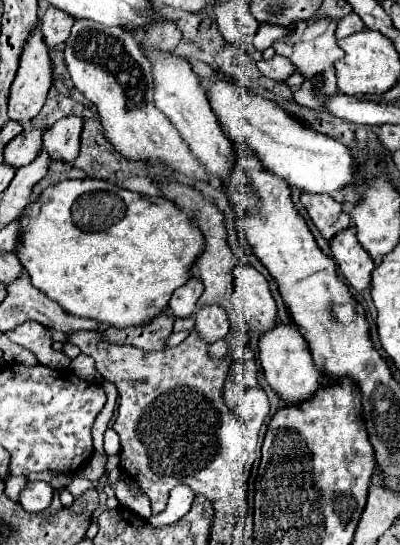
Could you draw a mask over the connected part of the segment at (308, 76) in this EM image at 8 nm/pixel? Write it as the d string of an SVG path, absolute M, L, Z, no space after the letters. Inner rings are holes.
M309 19L309 21L297 21L295 31L289 39L273 45L277 55L287 57L297 71L305 77L305 81L293 91L293 97L299 105L305 105L309 109L323 109L327 99L337 95L337 83L335 83L335 63L343 59L343 51L337 45L335 39L335 21L329 19Z

